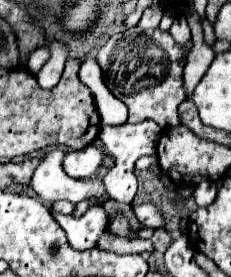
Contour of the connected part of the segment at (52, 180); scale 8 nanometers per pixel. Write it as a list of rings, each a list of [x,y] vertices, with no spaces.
[[[50,149],[44,161],[32,175],[30,187],[44,203],[56,203],[60,199],[78,203],[88,197],[108,197],[104,185],[96,179],[72,179],[62,169],[64,151]]]

